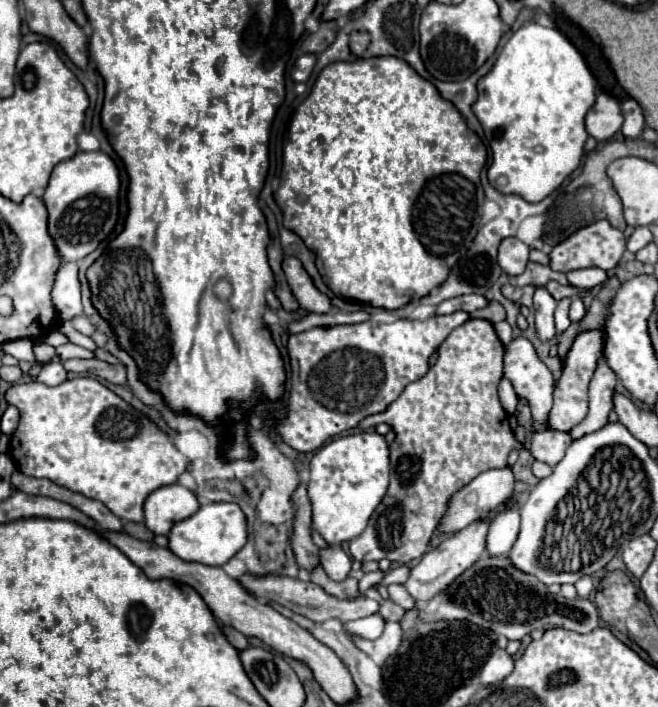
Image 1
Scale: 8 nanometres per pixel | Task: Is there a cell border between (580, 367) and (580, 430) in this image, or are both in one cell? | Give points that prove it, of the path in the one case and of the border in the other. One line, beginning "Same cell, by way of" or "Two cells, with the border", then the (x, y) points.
Two cells, with the border (569, 433), (588, 414), (589, 384), (595, 373), (597, 360), (603, 354)

